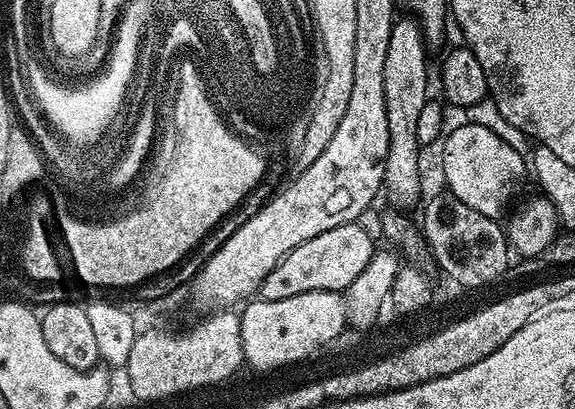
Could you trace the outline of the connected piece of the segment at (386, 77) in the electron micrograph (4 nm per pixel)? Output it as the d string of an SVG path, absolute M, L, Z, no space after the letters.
M411 17L397 18L386 45L386 69L382 69L382 82L386 85L386 125L390 125L390 145L384 166L386 195L397 208L412 207L420 199L420 151L418 141L418 117L422 105L430 101L428 95L428 54L417 20Z

